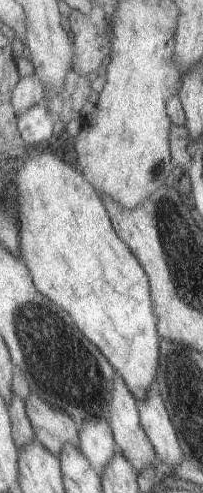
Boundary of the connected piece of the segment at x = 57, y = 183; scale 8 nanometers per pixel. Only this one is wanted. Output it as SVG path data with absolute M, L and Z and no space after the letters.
M55 153L35 155L35 159L31 159L31 163L27 163L27 167L23 167L23 171L19 171L19 189L23 191L23 223L27 223L27 227L23 227L20 257L29 264L29 269L33 271L33 279L35 279L39 291L43 291L47 297L53 297L53 301L61 303L61 307L65 307L67 311L71 311L71 315L75 315L75 321L87 331L87 335L91 335L91 339L95 339L95 343L99 343L99 347L103 347L101 351L107 351L107 357L115 363L115 367L119 367L119 372L127 380L135 395L140 399L145 399L149 395L149 391L153 389L153 383L159 379L159 367L161 367L161 333L159 333L157 303L153 299L151 277L149 277L147 269L143 267L143 263L139 261L139 257L133 253L133 249L127 245L127 241L119 235L117 227L113 225L113 219L109 215L107 204L103 201L103 195L87 179L87 175L79 165L67 163L65 159L61 159Z

